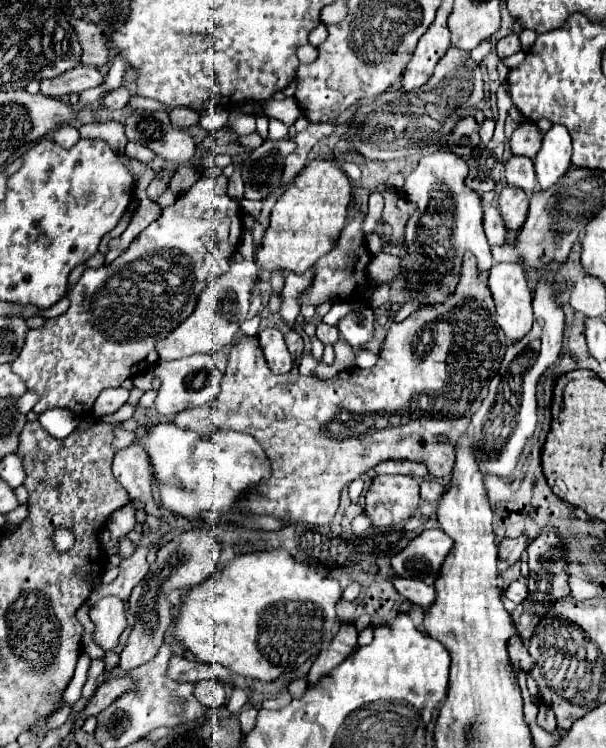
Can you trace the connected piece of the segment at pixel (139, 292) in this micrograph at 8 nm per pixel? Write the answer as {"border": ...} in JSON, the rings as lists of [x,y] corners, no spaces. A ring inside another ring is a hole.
{"border":[[[224,174],[200,178],[190,190],[182,192],[174,204],[162,208],[162,214],[142,230],[114,262],[84,270],[80,276],[80,308],[76,282],[68,292],[70,308],[58,318],[46,318],[40,328],[28,330],[24,348],[10,366],[14,374],[24,380],[26,388],[38,394],[38,402],[32,408],[36,414],[50,408],[68,408],[78,418],[88,418],[92,416],[92,406],[102,390],[118,388],[126,378],[150,370],[158,362],[156,342],[178,328],[194,312],[204,286],[230,268],[236,248],[230,246],[228,234],[232,218],[240,214],[240,204],[226,194],[226,186],[228,178]]]}

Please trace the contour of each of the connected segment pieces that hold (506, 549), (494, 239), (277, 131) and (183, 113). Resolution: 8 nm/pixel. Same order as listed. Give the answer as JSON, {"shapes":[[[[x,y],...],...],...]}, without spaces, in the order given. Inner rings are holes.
{"shapes":[[[[520,536],[516,540],[504,538],[498,546],[498,558],[502,562],[508,562],[508,566],[512,566],[516,560],[520,560],[520,556],[526,552],[526,538]]],[[[494,206],[484,210],[484,232],[486,232],[486,238],[492,246],[506,244],[506,230],[504,230],[500,212]]],[[[270,120],[270,138],[272,140],[282,140],[288,136],[288,126],[284,126],[278,120]]],[[[174,108],[174,110],[170,112],[170,120],[172,120],[174,128],[184,130],[184,128],[190,128],[190,126],[198,124],[200,114],[194,112],[194,110],[190,110],[190,108]]]]}

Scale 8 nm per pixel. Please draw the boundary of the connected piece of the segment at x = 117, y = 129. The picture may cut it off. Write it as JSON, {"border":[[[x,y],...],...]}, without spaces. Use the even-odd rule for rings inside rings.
{"border":[[[106,120],[106,122],[88,122],[80,126],[80,136],[82,138],[100,138],[104,140],[114,152],[124,152],[128,140],[124,134],[124,126],[120,122],[114,120]]]}

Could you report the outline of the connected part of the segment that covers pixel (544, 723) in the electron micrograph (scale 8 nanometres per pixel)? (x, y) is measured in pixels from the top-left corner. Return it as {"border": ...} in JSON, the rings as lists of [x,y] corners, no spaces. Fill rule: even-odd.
{"border":[[[540,704],[540,712],[538,712],[538,724],[548,730],[548,732],[554,732],[556,730],[556,718],[554,718],[554,712],[550,706],[546,704]]]}

